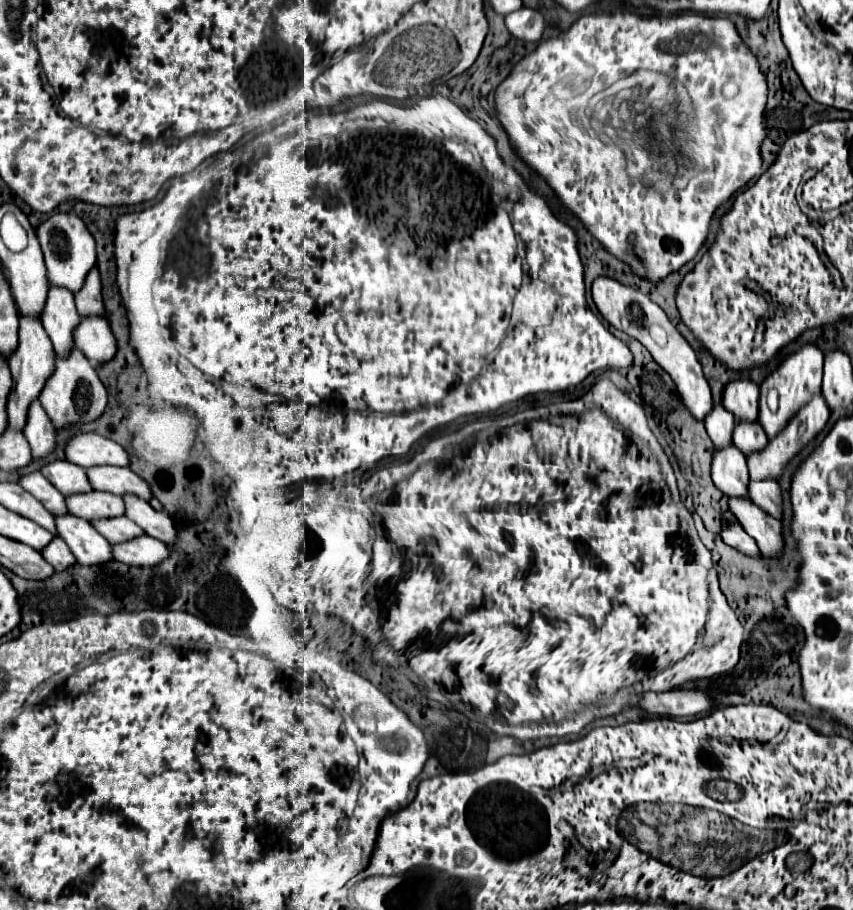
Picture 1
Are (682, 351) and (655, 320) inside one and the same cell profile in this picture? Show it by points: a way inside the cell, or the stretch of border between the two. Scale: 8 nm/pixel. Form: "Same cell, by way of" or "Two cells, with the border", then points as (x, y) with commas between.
Same cell, by way of (665, 325)

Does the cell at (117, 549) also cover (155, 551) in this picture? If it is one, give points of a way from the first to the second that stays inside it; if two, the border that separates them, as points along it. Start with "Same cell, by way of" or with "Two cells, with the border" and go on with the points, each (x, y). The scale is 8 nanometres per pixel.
Same cell, by way of (136, 548)

